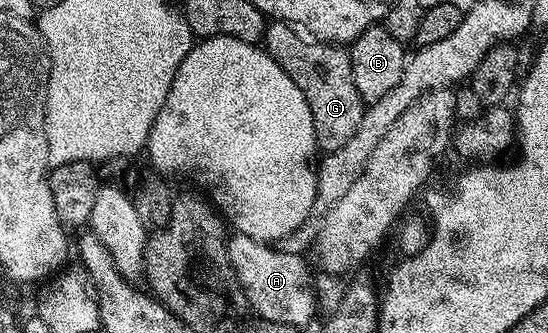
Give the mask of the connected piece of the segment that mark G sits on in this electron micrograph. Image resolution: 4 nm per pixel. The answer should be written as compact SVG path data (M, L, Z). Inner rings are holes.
M281 20L271 21L267 25L264 49L267 54L272 56L272 60L276 60L276 64L280 64L280 68L284 68L284 72L288 72L288 76L292 76L292 84L296 84L296 88L300 88L300 92L304 92L304 100L308 100L308 104L312 108L312 124L316 128L319 151L335 150L347 143L352 137L352 132L356 132L364 109L362 97L356 88L349 49L342 44L311 40L299 33L291 23Z

